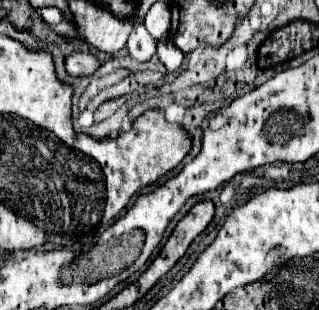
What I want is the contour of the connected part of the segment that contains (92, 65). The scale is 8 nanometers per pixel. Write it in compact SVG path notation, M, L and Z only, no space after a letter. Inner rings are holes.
M73 52L67 56L67 72L71 76L91 76L99 70L103 64L95 54L91 52Z

